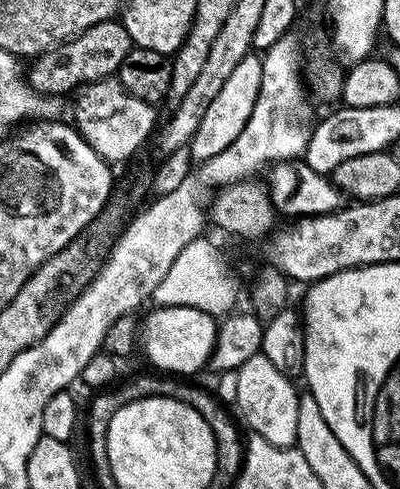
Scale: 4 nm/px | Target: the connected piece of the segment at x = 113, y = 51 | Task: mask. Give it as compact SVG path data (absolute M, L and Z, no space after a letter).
M118 19L97 22L97 26L89 26L79 36L58 44L53 50L34 57L29 68L31 87L41 96L48 98L62 97L62 92L74 93L84 84L96 84L99 80L114 77L118 73L121 62L132 50L129 30Z

